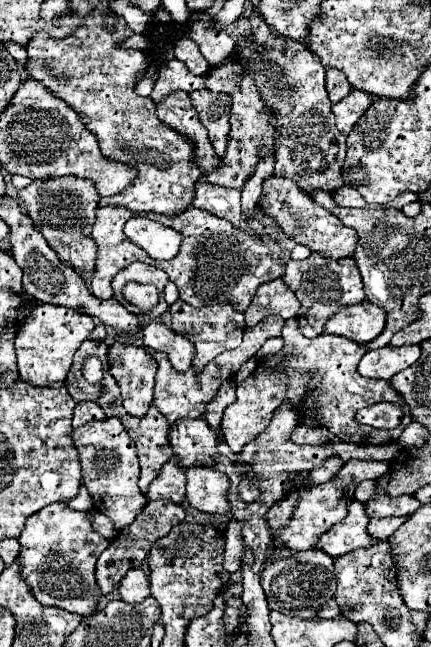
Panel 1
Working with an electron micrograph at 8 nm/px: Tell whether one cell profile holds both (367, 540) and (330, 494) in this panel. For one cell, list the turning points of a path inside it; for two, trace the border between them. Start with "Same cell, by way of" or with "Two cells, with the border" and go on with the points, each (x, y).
Two cells, with the border (318, 542), (326, 532), (330, 531), (330, 528), (334, 527), (334, 524), (338, 524), (338, 522), (346, 519), (349, 505), (354, 498)

